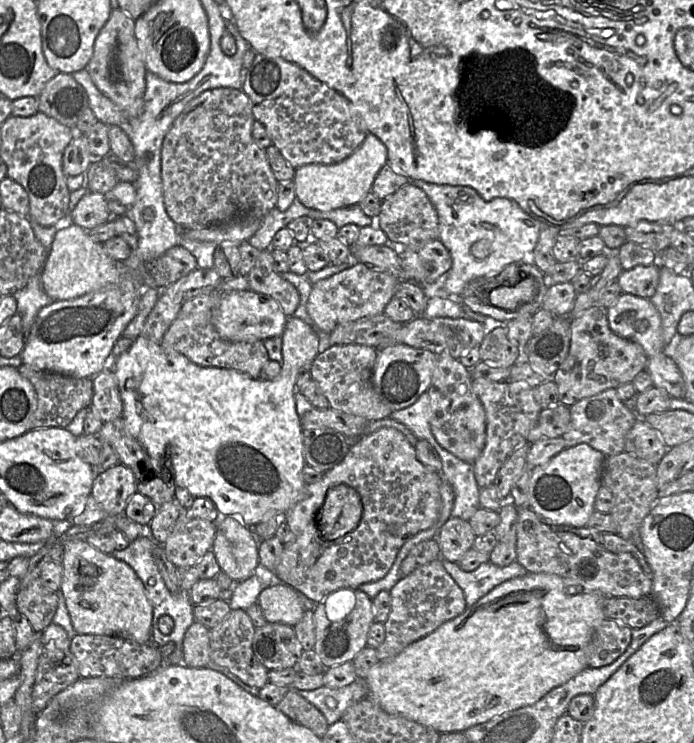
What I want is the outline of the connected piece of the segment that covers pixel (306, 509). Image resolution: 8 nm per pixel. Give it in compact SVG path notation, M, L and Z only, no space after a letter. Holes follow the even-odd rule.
M383 427L361 437L357 443L350 446L339 464L325 472L318 482L306 485L305 497L283 515L290 531L283 540L283 552L274 574L284 584L316 604L340 589L356 590L362 584L382 579L392 567L402 545L412 536L429 529L437 522L442 504L441 482L441 474L418 460L416 449L399 430ZM340 484L346 484L358 492L363 512L354 530L329 541L322 538L316 526L316 517L317 513L321 512L327 491Z

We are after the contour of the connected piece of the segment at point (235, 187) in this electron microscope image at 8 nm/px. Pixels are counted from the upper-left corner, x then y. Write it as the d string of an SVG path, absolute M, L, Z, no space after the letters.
M209 89L193 98L166 133L161 152L162 194L169 217L179 228L200 229L244 216L264 217L276 207L276 180L265 150L252 137L252 103L241 89Z

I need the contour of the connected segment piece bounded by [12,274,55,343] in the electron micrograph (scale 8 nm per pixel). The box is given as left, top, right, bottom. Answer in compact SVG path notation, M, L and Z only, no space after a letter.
M36 274L35 276L33 276L28 281L27 285L23 289L15 292L12 296L17 301L17 312L16 313L18 313L22 318L22 327L23 327L23 331L24 331L24 343L25 343L25 337L28 334L28 332L30 331L30 328L31 328L39 310L41 308L43 308L44 306L49 305L50 303L52 303L55 300L52 300L44 292L44 290L42 288L42 284L41 284L40 274Z

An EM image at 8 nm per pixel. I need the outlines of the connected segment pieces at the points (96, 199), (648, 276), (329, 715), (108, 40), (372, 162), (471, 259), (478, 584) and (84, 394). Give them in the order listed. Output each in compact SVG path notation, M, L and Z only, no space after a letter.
M93 191L86 193L71 211L73 223L86 231L106 223L112 218L107 204L108 196Z
M659 262L649 266L637 265L632 269L623 270L618 276L622 293L650 299L656 292L660 279Z
M360 679L338 689L323 686L314 690L295 691L323 714L328 725L342 720L345 711L355 702L369 698L367 683Z
M120 8L113 9L100 29L86 69L96 87L129 116L139 116L144 108L146 65L135 36L135 19Z
M368 133L362 144L339 163L312 163L297 168L293 178L296 198L307 208L319 211L358 205L371 191L376 175L387 161L388 152L385 144L376 135Z
M412 180L411 182L422 189L434 205L438 214L439 240L449 250L452 258L450 270L444 275L442 281L433 287L437 293L431 293L421 316L427 319L449 317L477 321L485 326L486 332L488 328L504 325L491 317L473 312L466 306L466 296L476 296L477 299L487 303L487 295L490 299L490 292L504 282L491 280L490 277L498 275L510 263L523 262L530 259L540 231L547 224L528 214L511 199L494 198L491 201L485 201L469 186L434 184L423 180Z
M445 559L442 562L445 570L462 589L467 607L471 607L496 586L528 573L516 560L504 567L488 561L470 572L462 570L456 562Z
M25 364L17 369L21 376L34 386L37 396L37 408L30 419L30 430L48 427L66 428L81 409L90 407L93 396L93 383L90 378L70 377Z

